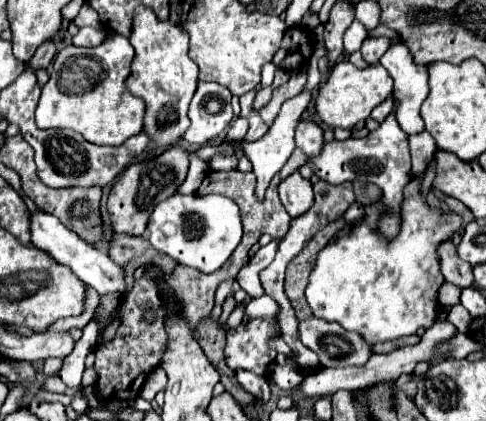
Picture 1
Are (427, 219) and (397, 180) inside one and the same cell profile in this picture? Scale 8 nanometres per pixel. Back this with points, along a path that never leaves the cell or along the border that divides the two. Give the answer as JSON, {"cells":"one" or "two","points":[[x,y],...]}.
{"cells":"two","points":[[380,202],[383,204],[384,210],[377,222],[377,232],[384,239],[392,240],[400,233],[404,189],[408,185],[409,180],[413,178]]}

